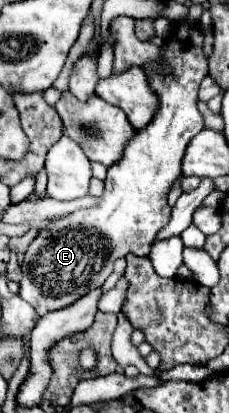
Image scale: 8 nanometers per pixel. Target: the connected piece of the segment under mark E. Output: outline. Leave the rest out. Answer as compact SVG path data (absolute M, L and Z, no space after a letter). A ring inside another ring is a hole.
M177 25L169 45L165 43L163 47L163 59L173 69L173 75L161 77L153 73L153 69L145 71L149 85L159 95L161 107L153 121L127 143L123 157L107 171L105 191L99 203L47 223L47 229L41 229L43 233L29 245L21 265L23 279L19 295L39 317L71 305L89 285L101 287L113 273L115 259L127 253L147 257L157 231L169 223L171 207L167 203L167 193L181 175L181 159L187 143L203 129L203 117L195 105L199 85L207 75L207 59L201 45L203 33L199 27ZM137 199L145 203L135 203Z

